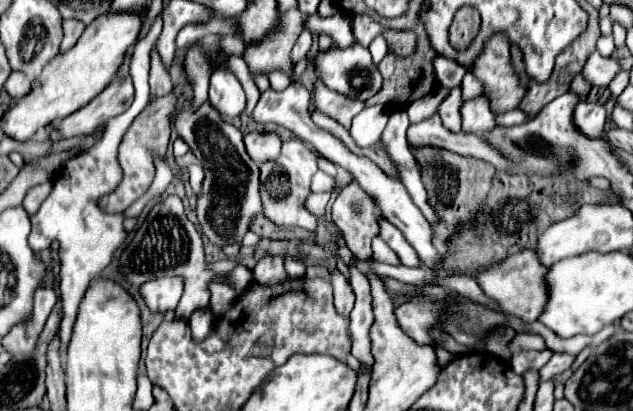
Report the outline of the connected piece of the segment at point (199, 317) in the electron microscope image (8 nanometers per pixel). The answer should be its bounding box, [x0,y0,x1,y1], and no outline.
[188,306,214,342]

